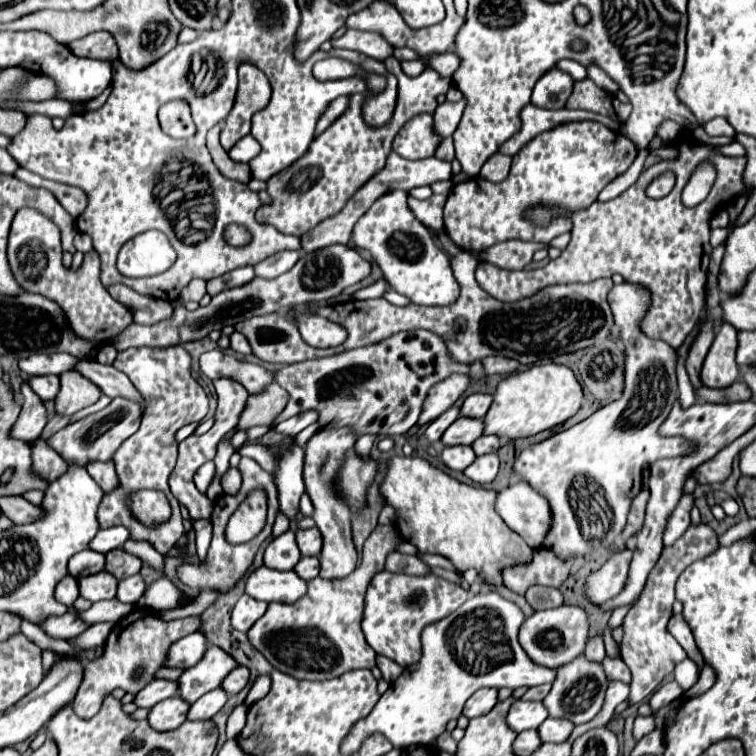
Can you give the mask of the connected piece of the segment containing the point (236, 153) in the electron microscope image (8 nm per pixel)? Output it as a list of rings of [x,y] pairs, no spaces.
[[[248,134],[248,136],[244,136],[242,140],[238,140],[228,154],[230,154],[230,158],[232,158],[234,162],[246,164],[246,162],[250,162],[252,158],[256,158],[256,156],[260,154],[260,144]]]

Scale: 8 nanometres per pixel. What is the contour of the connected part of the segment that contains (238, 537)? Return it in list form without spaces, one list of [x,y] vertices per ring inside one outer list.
[[[250,492],[230,518],[226,538],[230,542],[246,542],[264,528],[264,522],[266,522],[266,494]]]

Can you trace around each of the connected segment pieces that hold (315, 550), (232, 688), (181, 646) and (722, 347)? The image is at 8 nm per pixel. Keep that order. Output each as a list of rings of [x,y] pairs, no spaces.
[[[316,528],[296,530],[296,544],[298,544],[302,556],[318,556],[320,554],[320,546],[322,546],[320,532]]]
[[[236,666],[220,684],[220,688],[226,694],[238,694],[246,684],[248,684],[248,670],[244,670],[244,666]]]
[[[196,632],[188,634],[170,646],[164,666],[166,668],[180,668],[180,670],[192,668],[194,664],[200,662],[200,658],[204,656],[204,650],[206,650],[204,638],[200,638],[200,634],[196,634]]]
[[[722,324],[720,332],[710,346],[700,380],[708,388],[728,388],[732,382],[738,380],[738,364],[736,364],[736,330],[732,326]]]

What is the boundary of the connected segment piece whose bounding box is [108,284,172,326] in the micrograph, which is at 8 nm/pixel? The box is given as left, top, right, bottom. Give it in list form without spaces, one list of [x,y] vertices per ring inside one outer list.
[[[112,284],[108,286],[108,292],[116,302],[124,304],[140,324],[150,326],[150,322],[160,322],[162,318],[172,316],[172,306],[168,300],[142,296],[124,284]]]

